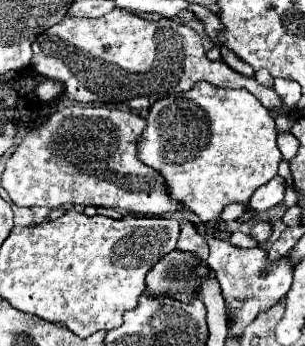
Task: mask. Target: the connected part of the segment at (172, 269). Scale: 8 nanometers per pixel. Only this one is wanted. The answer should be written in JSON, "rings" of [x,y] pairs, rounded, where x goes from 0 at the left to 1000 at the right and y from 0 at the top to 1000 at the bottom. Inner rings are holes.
{"rings":[[[570,720],[557,737],[538,737],[479,795],[479,847],[623,870],[630,858],[649,858],[675,795],[689,789],[662,749],[649,749],[636,731]]]}

